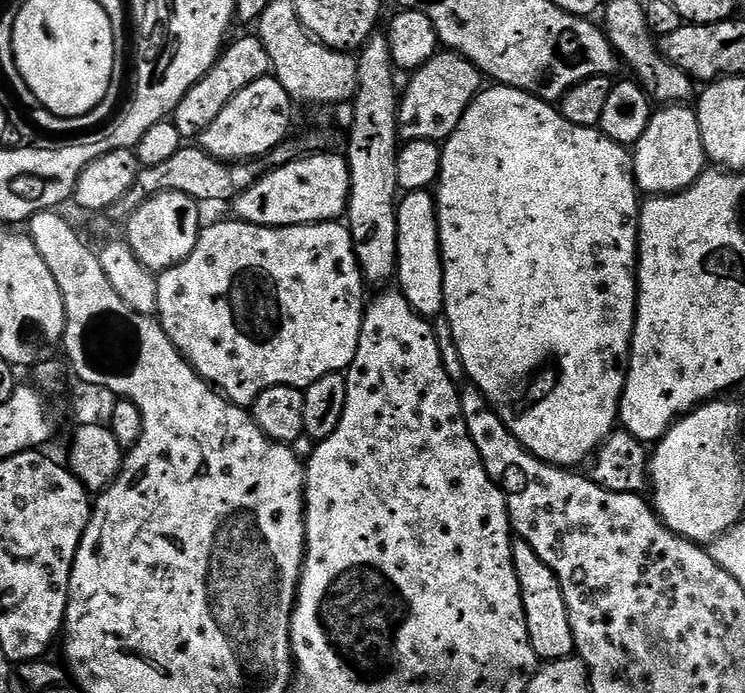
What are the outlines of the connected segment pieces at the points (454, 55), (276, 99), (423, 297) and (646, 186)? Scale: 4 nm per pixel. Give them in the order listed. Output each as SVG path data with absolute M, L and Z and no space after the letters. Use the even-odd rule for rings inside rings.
M437 51L422 67L411 73L408 89L403 89L398 100L396 122L401 141L434 140L443 142L451 136L464 116L468 105L482 88L482 77L469 60L457 52Z
M269 74L258 82L250 82L242 94L230 98L226 110L206 126L206 130L198 138L199 147L209 152L214 158L235 162L237 160L259 160L273 152L283 140L289 139L288 127L292 124L292 108L294 102L286 90L282 90L282 82Z
M426 190L409 192L397 203L398 250L396 283L410 306L420 316L435 318L444 308L444 265L440 254L435 197Z
M669 104L655 109L646 126L642 138L630 152L632 177L636 179L636 187L649 197L671 196L673 192L681 192L706 170L706 157L702 146L702 134L698 130L698 118L695 107L683 104Z

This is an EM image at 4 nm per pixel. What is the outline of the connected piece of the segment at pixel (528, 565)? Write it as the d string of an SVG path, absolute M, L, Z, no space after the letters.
M516 538L512 541L512 565L518 578L522 606L526 614L526 626L530 634L530 642L541 661L564 660L576 651L576 635L572 633L568 607L560 589L558 578L538 554L525 542Z

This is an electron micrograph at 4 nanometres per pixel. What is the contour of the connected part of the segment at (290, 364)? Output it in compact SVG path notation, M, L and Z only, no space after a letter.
M229 218L221 224L212 224L201 227L200 237L194 250L178 266L168 268L156 277L158 282L158 306L155 319L164 327L164 334L185 360L192 365L193 370L219 390L231 404L240 408L251 409L252 403L262 394L262 390L270 390L274 386L290 386L291 388L309 388L318 378L326 374L344 372L354 362L354 354L358 354L360 331L364 321L364 288L366 281L360 273L358 258L354 254L352 239L347 227L340 222L327 224L299 224L289 228L263 228L253 224L245 224L242 220Z

